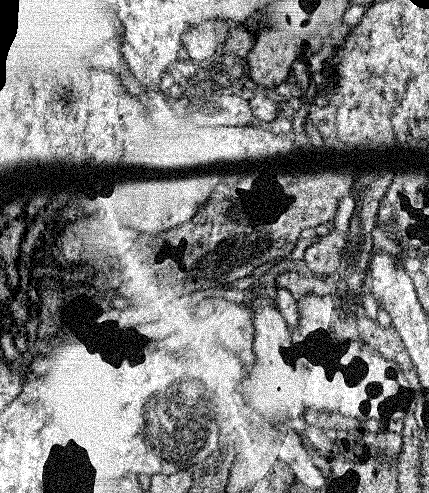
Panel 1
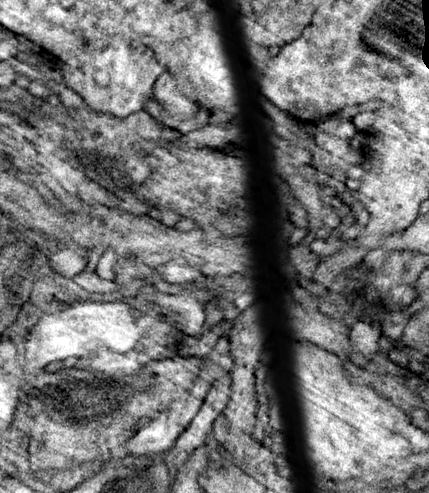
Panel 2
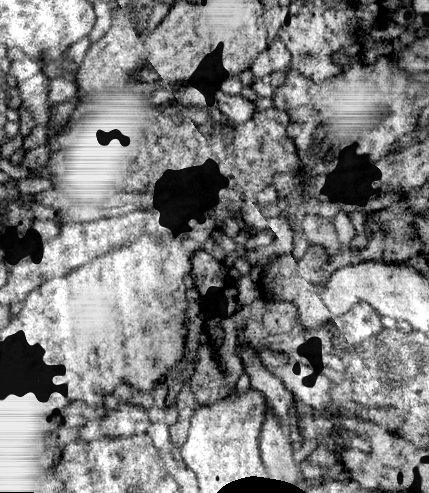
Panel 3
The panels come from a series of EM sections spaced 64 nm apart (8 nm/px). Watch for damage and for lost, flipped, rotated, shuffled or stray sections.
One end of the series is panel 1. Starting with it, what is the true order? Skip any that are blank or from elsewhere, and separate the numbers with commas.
1, 2, 3

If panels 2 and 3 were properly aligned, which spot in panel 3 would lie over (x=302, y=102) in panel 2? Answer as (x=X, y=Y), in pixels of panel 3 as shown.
(x=54, y=41)

